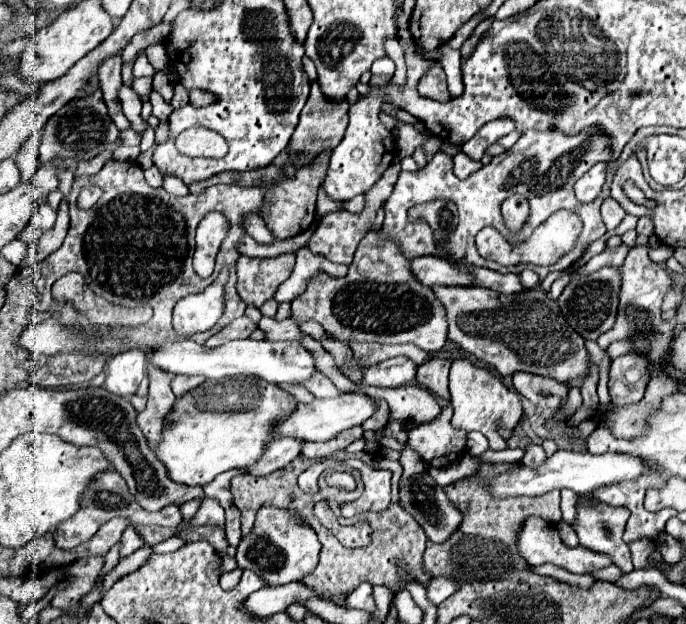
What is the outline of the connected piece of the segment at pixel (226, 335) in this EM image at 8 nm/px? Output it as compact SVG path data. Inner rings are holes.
M242 316L240 320L234 320L232 324L228 324L226 328L222 328L220 332L211 336L205 343L208 347L216 347L226 344L228 340L236 340L236 338L248 338L252 332L256 330L254 322L246 316Z

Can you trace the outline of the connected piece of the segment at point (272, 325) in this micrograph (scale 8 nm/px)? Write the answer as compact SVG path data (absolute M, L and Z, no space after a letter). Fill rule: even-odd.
M262 318L258 322L258 328L266 332L266 338L270 340L298 340L300 328L294 324L292 318L276 320L276 318Z

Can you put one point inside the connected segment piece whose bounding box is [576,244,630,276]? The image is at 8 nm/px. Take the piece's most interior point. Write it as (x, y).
(614, 257)

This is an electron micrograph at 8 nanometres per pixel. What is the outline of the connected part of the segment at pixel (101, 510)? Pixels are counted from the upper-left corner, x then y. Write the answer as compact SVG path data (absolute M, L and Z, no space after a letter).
M106 472L104 476L98 476L92 482L92 488L88 488L88 492L84 492L84 504L80 504L80 512L76 512L76 516L68 518L64 524L60 524L54 532L54 540L60 548L74 548L82 542L86 542L88 538L94 536L94 532L106 524L112 518L128 518L134 526L178 526L182 520L180 508L176 504L170 504L158 512L148 512L144 508L140 508L140 504L136 502L136 498L130 494L126 480L118 474L118 472Z

